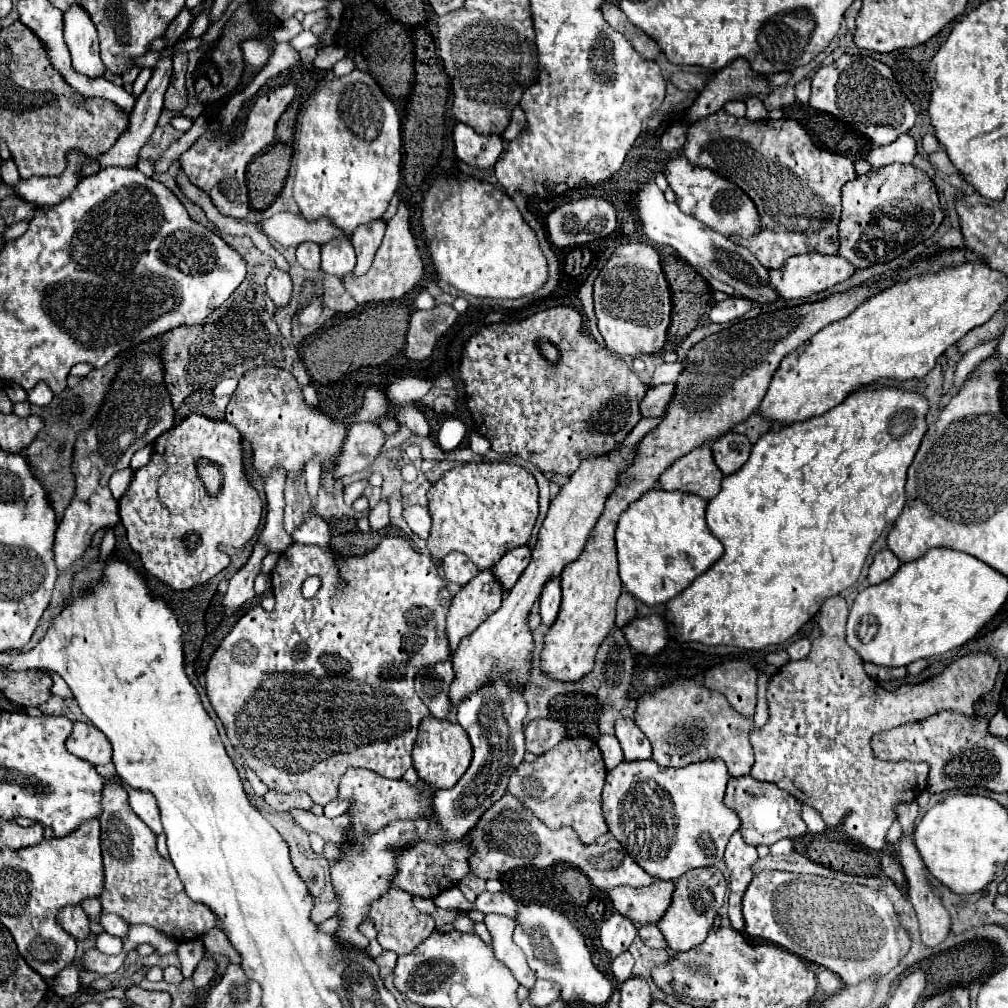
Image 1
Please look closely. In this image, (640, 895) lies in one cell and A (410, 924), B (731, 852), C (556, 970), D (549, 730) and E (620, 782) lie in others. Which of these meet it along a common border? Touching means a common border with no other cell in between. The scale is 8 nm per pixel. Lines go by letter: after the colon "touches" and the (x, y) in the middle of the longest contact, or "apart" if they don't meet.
A: apart
B: apart
C: apart
D: apart
E: touches (664, 880)

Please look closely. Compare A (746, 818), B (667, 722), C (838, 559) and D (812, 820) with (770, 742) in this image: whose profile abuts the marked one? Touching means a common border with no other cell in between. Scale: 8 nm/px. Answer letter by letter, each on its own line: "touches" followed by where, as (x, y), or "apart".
A: touches (777, 786)
B: touches (752, 749)
C: touches (823, 602)
D: touches (818, 812)

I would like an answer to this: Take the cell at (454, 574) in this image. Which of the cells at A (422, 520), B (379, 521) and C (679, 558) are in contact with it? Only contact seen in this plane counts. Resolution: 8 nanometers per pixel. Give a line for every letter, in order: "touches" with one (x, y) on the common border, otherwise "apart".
A: apart
B: apart
C: apart

